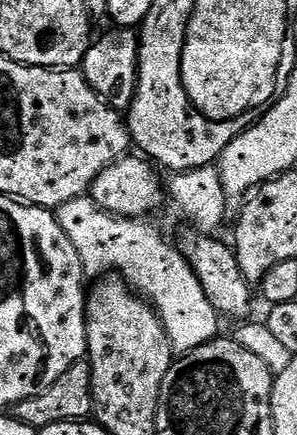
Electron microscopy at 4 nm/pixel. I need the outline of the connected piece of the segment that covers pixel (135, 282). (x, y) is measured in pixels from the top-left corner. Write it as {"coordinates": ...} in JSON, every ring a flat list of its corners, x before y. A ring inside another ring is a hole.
{"coordinates":[[87,195,69,199,69,203,61,203,59,208,54,210,54,215,59,221,61,231,69,235,69,243,77,247,84,274,121,275,132,290,159,314,159,318,163,320,167,338,171,340,171,348,176,354,191,353,197,347,220,336,221,315,213,307,213,303,209,303,209,295,205,295,205,287,201,287,201,279,197,279,193,267,186,261,179,249,163,238,163,233,157,226,150,225,150,220,137,217,114,217,111,213,99,209,97,203]]}

